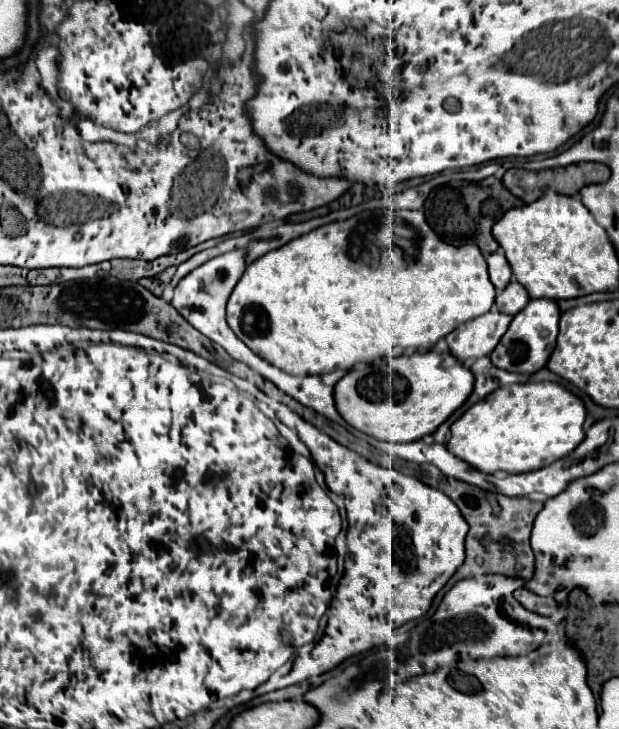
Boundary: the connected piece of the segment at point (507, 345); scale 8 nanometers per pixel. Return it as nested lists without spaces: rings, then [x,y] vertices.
[[[531,299],[527,307],[513,317],[507,329],[507,335],[503,335],[503,339],[499,341],[499,347],[495,347],[495,351],[489,355],[491,363],[495,363],[495,367],[501,367],[505,371],[529,373],[529,375],[545,367],[547,359],[551,357],[551,351],[555,349],[555,341],[559,333],[559,325],[557,325],[559,317],[561,317],[561,311],[555,301]]]

